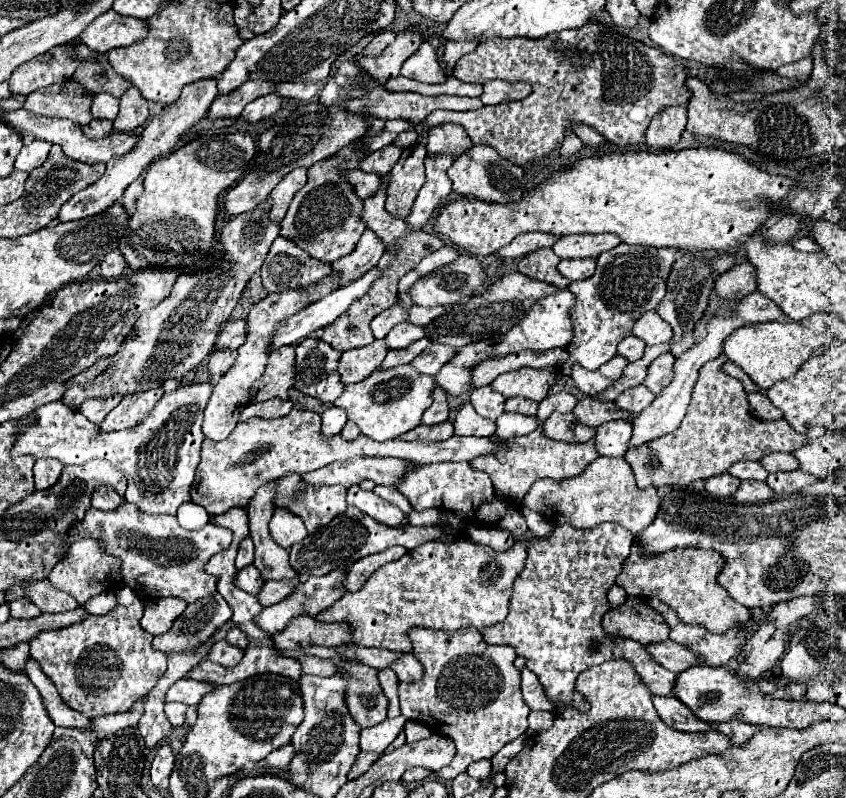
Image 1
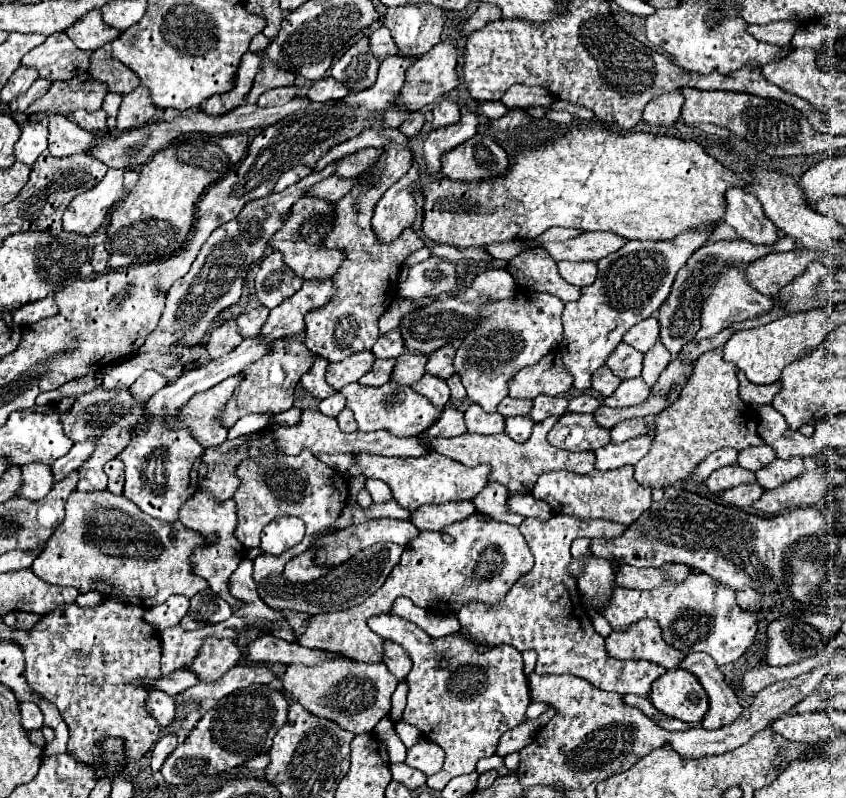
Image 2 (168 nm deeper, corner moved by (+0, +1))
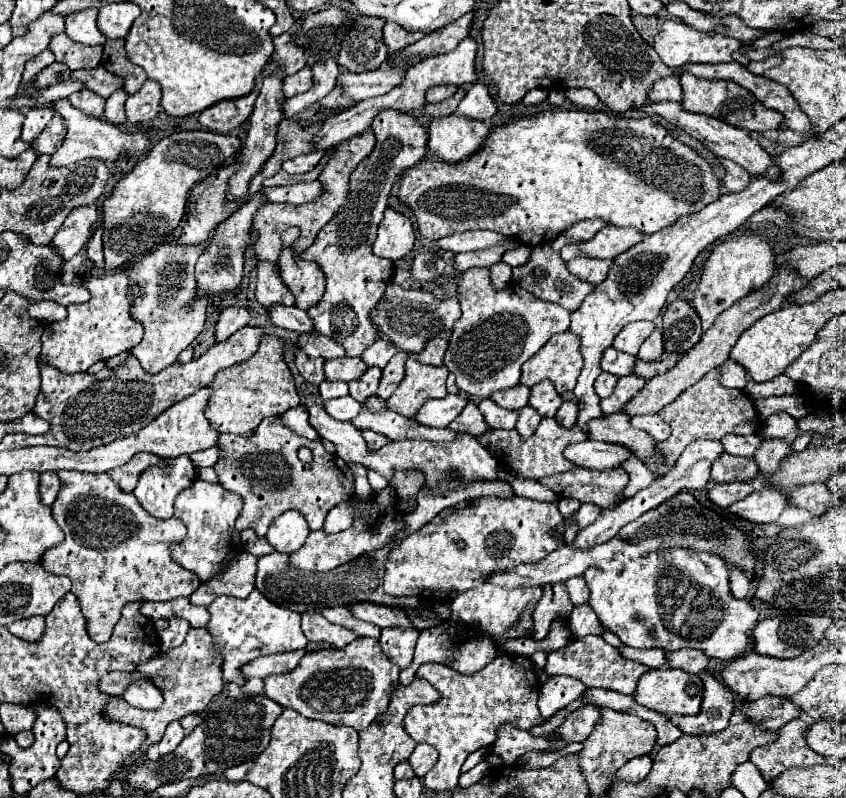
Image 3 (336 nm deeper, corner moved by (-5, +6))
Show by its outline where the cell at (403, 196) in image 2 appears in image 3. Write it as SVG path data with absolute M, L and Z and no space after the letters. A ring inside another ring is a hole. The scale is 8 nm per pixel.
M393 209L385 211L385 217L379 225L377 241L373 243L373 253L383 259L403 259L415 243L415 233L411 221Z

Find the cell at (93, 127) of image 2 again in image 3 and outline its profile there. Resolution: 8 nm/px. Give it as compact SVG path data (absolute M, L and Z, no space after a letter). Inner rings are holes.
M83 89L83 91L77 91L77 93L71 93L71 95L69 95L69 101L71 101L73 107L81 109L81 111L87 113L87 115L95 115L95 117L101 117L101 115L103 115L105 99L99 97L97 93L89 91L89 89Z

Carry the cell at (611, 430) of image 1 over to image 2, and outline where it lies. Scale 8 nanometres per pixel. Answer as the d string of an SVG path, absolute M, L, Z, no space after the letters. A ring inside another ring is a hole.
M630 418L630 420L624 420L624 422L616 424L614 428L610 428L610 440L612 440L612 444L622 444L642 432L646 432L644 418Z

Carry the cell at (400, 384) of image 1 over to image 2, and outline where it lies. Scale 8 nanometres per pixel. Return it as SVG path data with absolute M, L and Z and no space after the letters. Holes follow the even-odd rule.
M388 380L384 386L362 386L360 382L354 382L344 386L340 394L346 398L346 406L354 412L360 432L374 432L384 428L400 438L418 436L436 422L438 414L442 414L438 408L432 408L426 396L414 392L412 386L404 386L394 380Z

